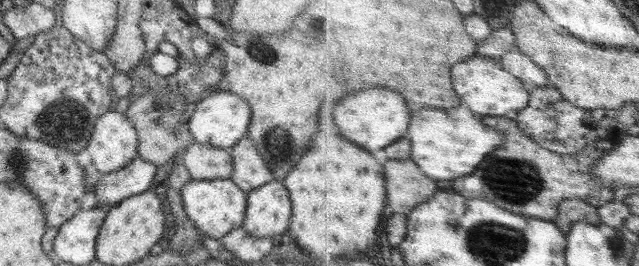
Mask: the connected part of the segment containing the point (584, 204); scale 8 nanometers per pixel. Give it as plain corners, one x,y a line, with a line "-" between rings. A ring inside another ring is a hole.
580,198
567,199
559,207
559,215
554,219
569,234
574,225
580,222
604,224
599,214
599,207

